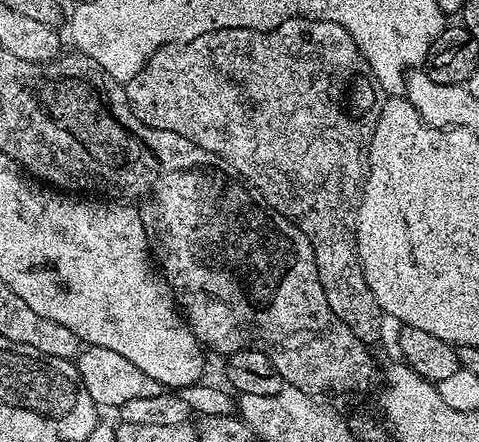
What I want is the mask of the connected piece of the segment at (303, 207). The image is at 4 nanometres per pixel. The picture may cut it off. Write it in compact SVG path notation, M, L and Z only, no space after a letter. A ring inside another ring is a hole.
M293 18L281 29L277 29L276 33L269 31L266 36L249 32L226 32L218 33L216 36L205 36L195 41L195 44L163 49L163 52L159 52L154 61L148 65L146 72L142 76L126 82L125 88L127 102L131 105L133 115L137 115L137 119L141 119L141 123L154 129L173 131L177 135L197 143L197 147L205 147L205 151L217 155L224 164L234 170L279 216L290 217L294 221L313 247L323 294L325 299L329 299L329 307L333 307L333 315L337 315L337 319L341 319L341 323L345 323L349 327L349 331L353 331L353 335L358 341L378 342L381 310L365 283L363 269L359 266L359 252L355 246L355 216L359 213L359 199L363 196L365 158L377 116L377 109L369 109L369 105L377 105L377 95L375 95L377 86L371 75L369 63L361 55L357 43L353 43L353 35L349 35L349 31L345 31L345 27L332 21Z

